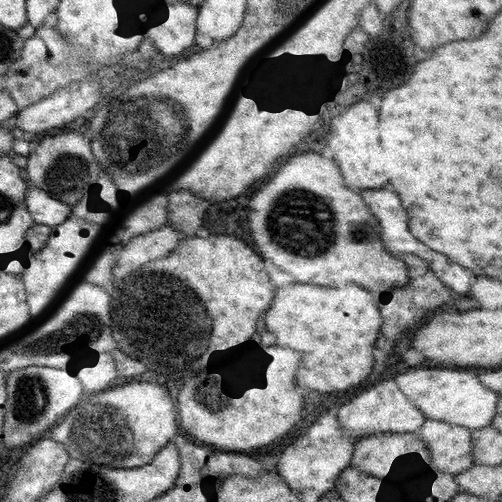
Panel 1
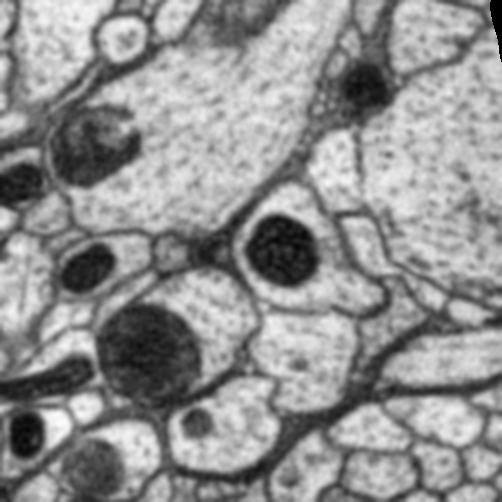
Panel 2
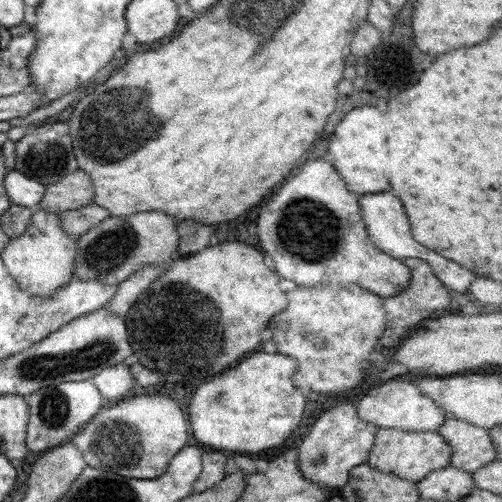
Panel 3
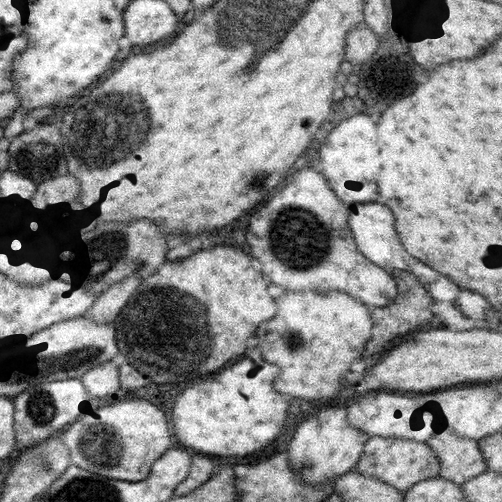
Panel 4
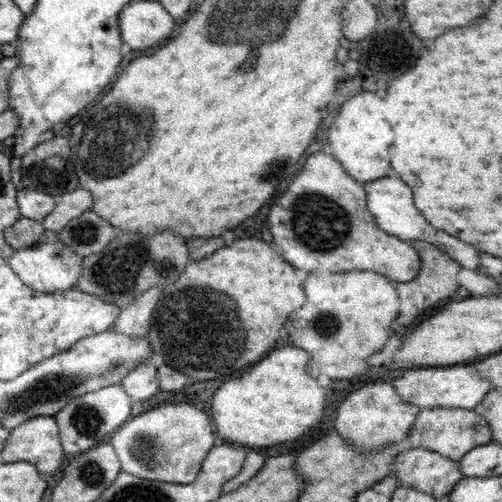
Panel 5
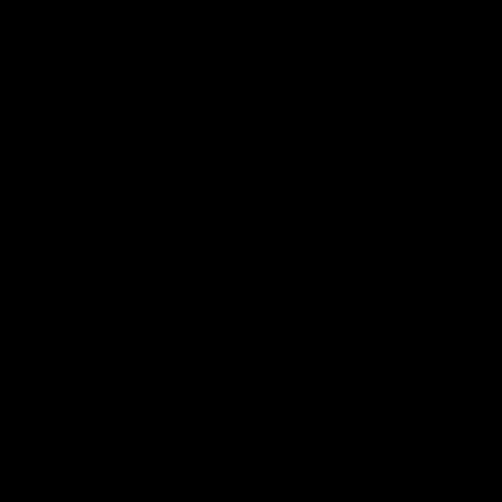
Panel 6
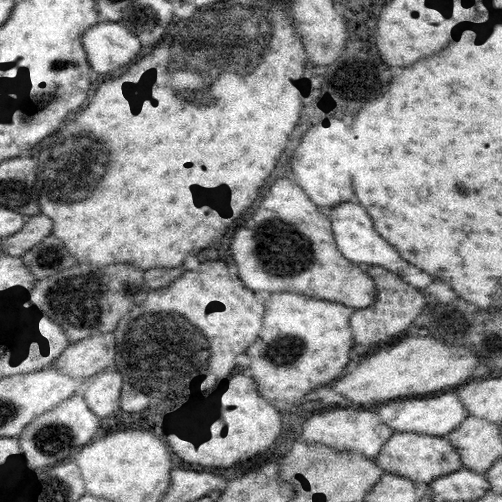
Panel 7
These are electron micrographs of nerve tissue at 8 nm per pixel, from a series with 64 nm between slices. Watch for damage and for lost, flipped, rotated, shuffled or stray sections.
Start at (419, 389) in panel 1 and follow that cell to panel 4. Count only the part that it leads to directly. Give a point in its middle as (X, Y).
(473, 413)

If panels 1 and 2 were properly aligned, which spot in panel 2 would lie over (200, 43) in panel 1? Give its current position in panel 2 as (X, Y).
(152, 50)

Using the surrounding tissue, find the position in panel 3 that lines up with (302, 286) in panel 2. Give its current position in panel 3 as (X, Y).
(329, 266)

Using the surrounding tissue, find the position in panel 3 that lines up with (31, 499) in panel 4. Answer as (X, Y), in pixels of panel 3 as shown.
(50, 500)

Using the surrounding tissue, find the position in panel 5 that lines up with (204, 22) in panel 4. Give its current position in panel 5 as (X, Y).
(203, 18)

